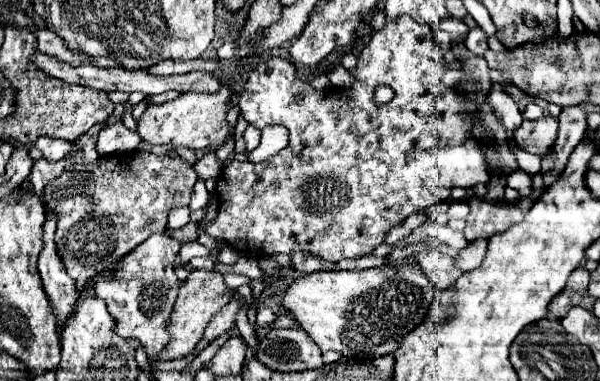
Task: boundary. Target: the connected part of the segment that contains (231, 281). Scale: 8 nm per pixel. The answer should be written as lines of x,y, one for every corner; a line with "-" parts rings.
224,275
224,281
226,281
226,285
232,289
232,291
238,291
240,287
244,287
244,285
250,285
250,279
248,277
244,277
244,275

